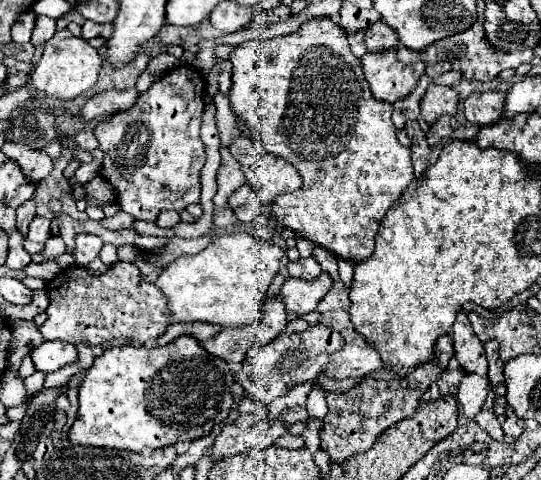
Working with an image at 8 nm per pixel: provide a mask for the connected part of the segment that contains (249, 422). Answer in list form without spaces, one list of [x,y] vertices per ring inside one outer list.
[[[301,406],[289,408],[279,422],[269,422],[267,418],[257,422],[251,414],[241,414],[233,424],[223,426],[221,434],[215,438],[215,444],[209,452],[213,462],[219,462],[223,458],[241,454],[245,450],[265,450],[267,446],[273,446],[279,436],[287,432],[287,426],[293,422],[307,420],[309,414]]]

